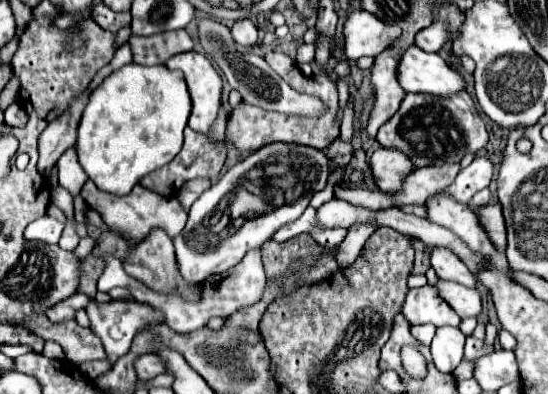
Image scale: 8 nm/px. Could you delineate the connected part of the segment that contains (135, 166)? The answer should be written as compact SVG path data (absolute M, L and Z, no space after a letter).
M129 63L113 71L89 97L77 137L79 163L107 193L127 195L141 177L167 165L183 145L191 97L181 71Z

